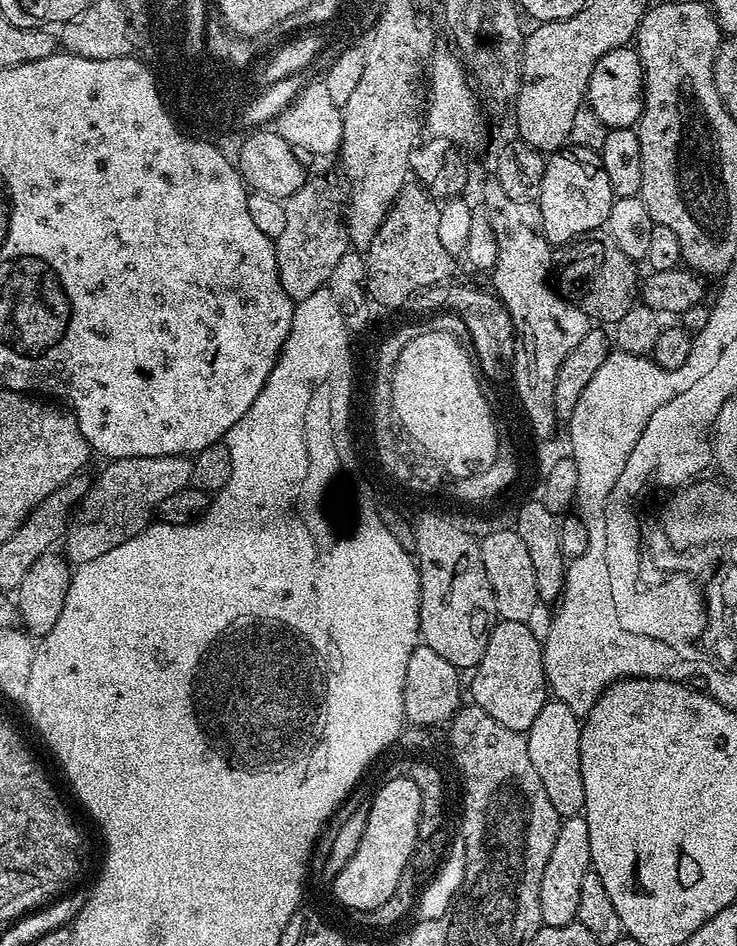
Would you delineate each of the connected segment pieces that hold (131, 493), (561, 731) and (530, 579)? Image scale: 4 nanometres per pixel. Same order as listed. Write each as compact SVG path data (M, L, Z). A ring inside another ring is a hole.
M135 456L105 463L105 468L91 481L84 499L80 501L74 519L68 525L68 531L62 540L62 552L73 565L85 564L106 550L114 550L114 546L122 546L130 538L134 538L141 530L153 523L154 513L160 503L170 494L189 487L192 483L192 460L183 456Z
M549 699L542 706L538 718L529 726L526 733L530 762L534 762L534 770L538 770L538 778L542 778L542 786L546 786L546 794L558 810L561 818L578 816L584 810L584 787L582 786L582 770L580 769L580 730L581 717L570 710L570 706L561 700Z
M493 527L480 540L482 566L486 570L486 578L492 587L496 614L500 620L510 622L528 622L541 603L538 598L538 582L534 579L534 562L526 550L526 542L522 542L515 527Z

